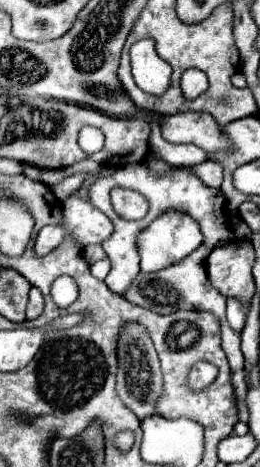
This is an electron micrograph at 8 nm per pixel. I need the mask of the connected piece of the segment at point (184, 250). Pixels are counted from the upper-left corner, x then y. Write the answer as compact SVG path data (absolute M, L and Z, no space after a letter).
M172 211L172 213L162 213L156 221L152 221L148 225L148 229L144 229L138 237L138 253L140 253L140 267L146 273L164 269L168 265L178 263L182 257L190 255L198 245L202 245L202 233L200 233L200 225L188 217L186 213L180 211Z

